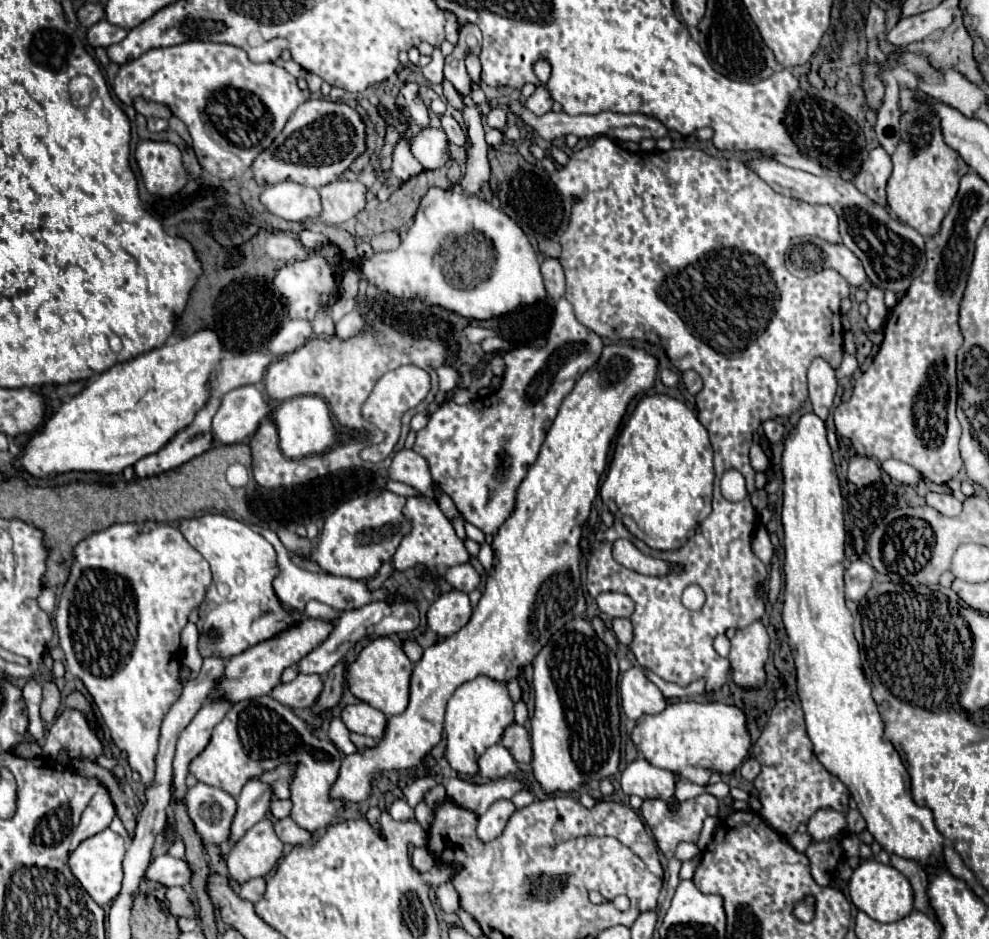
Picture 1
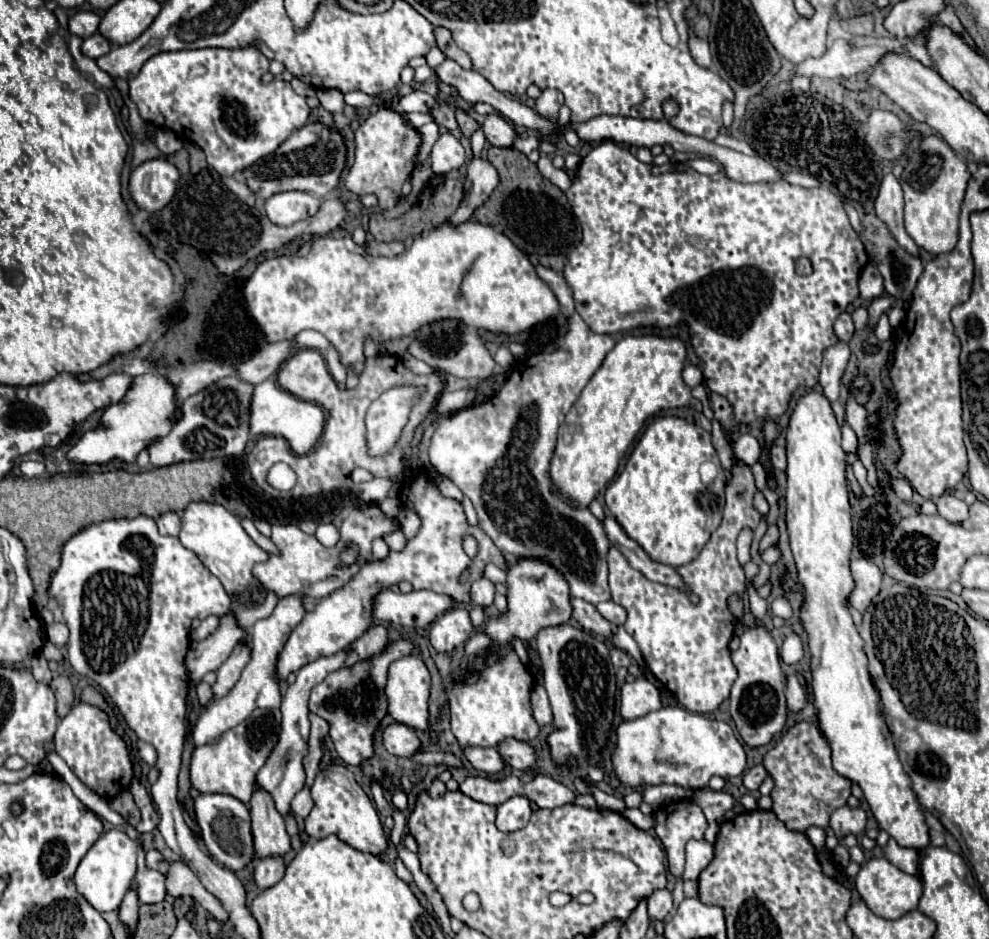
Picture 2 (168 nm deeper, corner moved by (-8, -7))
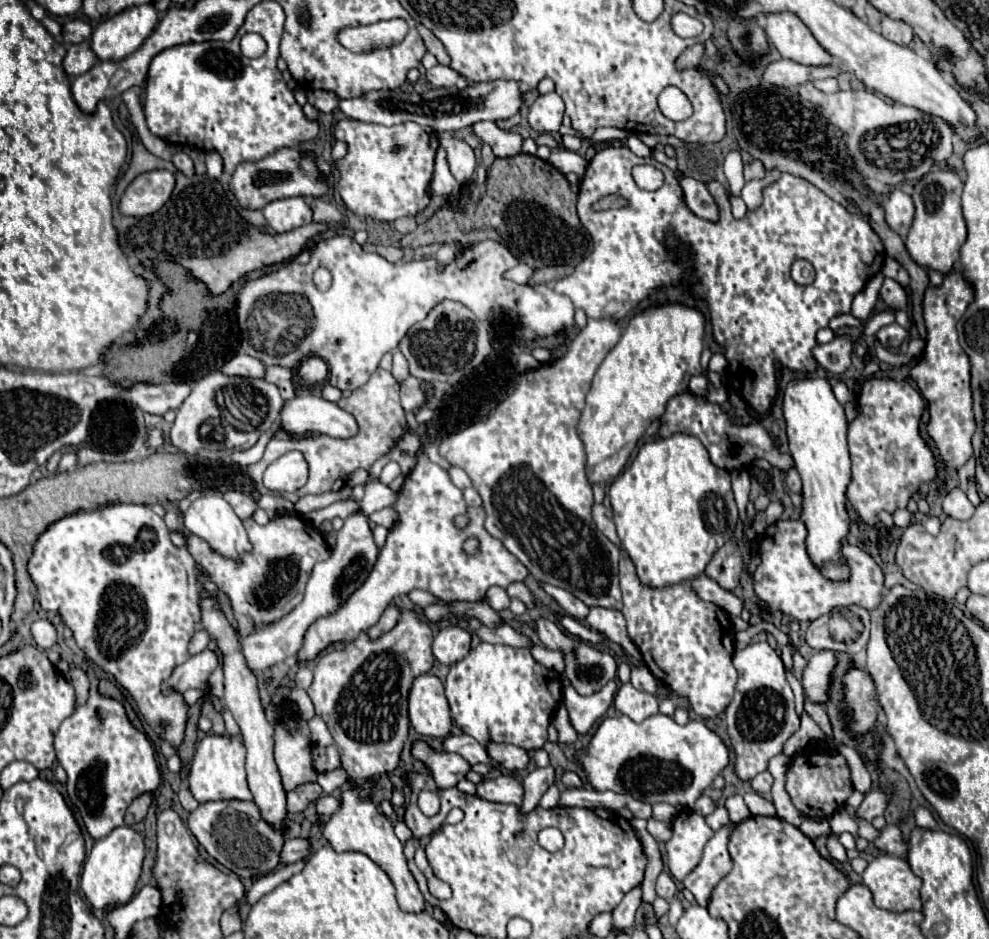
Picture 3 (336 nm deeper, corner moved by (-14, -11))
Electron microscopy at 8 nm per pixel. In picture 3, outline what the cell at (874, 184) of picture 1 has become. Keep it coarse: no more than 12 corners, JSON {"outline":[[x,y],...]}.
{"outline":[[895,188],[885,208],[887,224],[905,238],[915,218],[911,196]]}

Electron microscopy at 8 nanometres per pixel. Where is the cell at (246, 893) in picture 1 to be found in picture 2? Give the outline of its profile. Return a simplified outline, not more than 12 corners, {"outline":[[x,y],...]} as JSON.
{"outline":[[283,858],[257,860],[253,880],[259,890],[285,874]]}

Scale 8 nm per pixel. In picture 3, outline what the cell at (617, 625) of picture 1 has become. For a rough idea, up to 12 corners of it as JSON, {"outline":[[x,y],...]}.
{"outline":[[539,584],[575,620],[585,620],[589,608],[571,592]]}

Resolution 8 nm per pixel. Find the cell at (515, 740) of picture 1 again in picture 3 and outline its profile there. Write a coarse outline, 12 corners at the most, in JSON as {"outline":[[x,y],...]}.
{"outline":[[489,742],[489,758],[507,770],[523,770],[529,756],[515,744]]}

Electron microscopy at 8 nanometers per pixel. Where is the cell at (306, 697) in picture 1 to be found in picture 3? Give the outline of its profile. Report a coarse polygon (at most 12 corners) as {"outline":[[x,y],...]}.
{"outline":[[403,610],[315,658],[307,694],[349,778],[393,772],[431,626]]}

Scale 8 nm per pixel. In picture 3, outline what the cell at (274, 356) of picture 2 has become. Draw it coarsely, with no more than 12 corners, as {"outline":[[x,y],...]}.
{"outline":[[235,354],[221,366],[227,376],[263,378],[265,364]]}

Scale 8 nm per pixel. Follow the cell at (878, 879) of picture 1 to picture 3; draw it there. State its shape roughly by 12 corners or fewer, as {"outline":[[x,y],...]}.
{"outline":[[881,854],[861,878],[875,906],[921,910],[921,880],[903,858]]}

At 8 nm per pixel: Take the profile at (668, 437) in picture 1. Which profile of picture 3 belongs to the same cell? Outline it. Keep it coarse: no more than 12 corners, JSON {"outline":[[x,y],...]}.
{"outline":[[689,434],[613,480],[641,584],[701,576],[739,522],[729,472]]}

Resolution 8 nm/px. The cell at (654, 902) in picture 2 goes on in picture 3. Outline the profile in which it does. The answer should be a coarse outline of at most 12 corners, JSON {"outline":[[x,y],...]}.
{"outline":[[661,872],[655,890],[657,896],[671,900],[677,892],[673,876]]}

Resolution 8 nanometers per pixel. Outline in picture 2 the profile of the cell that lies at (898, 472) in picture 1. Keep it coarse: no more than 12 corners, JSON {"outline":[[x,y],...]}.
{"outline":[[951,494],[937,500],[937,512],[949,522],[963,522],[969,506]]}

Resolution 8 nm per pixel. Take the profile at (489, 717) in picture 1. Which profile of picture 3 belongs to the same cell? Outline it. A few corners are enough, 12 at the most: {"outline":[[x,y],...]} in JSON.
{"outline":[[487,642],[449,668],[455,724],[543,748],[559,674]]}

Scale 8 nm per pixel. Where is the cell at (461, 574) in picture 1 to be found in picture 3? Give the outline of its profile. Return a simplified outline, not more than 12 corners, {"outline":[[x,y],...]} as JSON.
{"outline":[[503,588],[487,590],[487,604],[493,610],[509,608]]}

